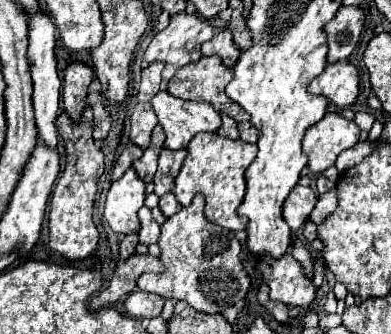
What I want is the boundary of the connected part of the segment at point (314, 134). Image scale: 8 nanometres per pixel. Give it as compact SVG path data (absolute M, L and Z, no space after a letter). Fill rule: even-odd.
M327 112L323 120L313 124L303 138L303 152L307 154L309 170L321 174L325 168L333 166L337 156L359 142L359 126L345 120L337 112Z

